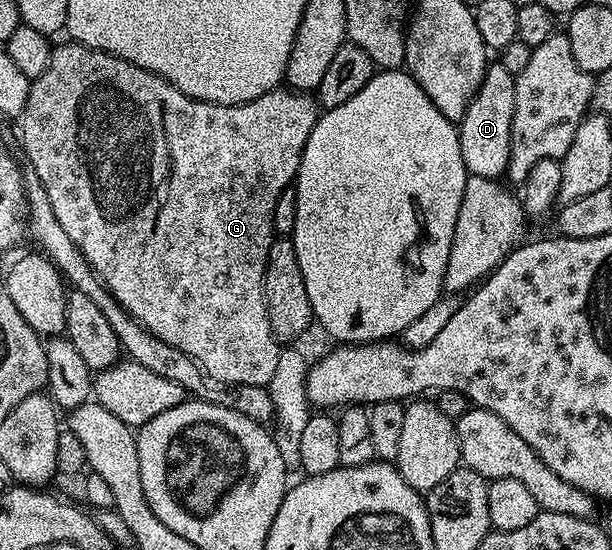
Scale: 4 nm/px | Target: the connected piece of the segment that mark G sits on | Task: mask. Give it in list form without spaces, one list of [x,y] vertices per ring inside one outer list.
[[[65,43],[60,45],[59,48],[57,45],[51,51],[50,61],[44,70],[44,74],[40,74],[40,78],[32,81],[30,93],[28,94],[28,102],[24,106],[20,117],[20,123],[22,123],[22,152],[26,155],[27,162],[30,163],[28,165],[29,171],[34,172],[36,178],[40,178],[40,186],[44,186],[44,194],[48,194],[48,202],[52,202],[52,210],[56,214],[56,222],[60,222],[60,226],[64,226],[68,238],[72,238],[72,242],[76,242],[76,246],[84,254],[84,258],[92,266],[94,273],[102,279],[102,285],[116,298],[116,302],[120,302],[123,310],[128,315],[134,317],[135,320],[141,322],[149,332],[156,334],[156,338],[160,338],[160,342],[168,342],[168,346],[176,346],[176,350],[184,350],[184,354],[188,354],[188,358],[195,360],[202,367],[203,372],[207,372],[213,380],[218,380],[221,384],[269,385],[272,374],[276,374],[276,358],[280,351],[280,342],[272,334],[272,326],[268,322],[268,310],[266,309],[266,299],[264,298],[264,290],[262,289],[264,286],[266,263],[268,262],[268,250],[270,249],[270,243],[276,239],[274,211],[276,210],[276,202],[280,198],[280,194],[284,194],[284,190],[291,187],[298,179],[300,158],[304,154],[304,146],[308,142],[308,134],[312,134],[312,126],[316,126],[320,115],[320,105],[317,99],[305,92],[296,92],[285,86],[279,86],[272,89],[268,94],[264,94],[252,102],[244,102],[243,104],[213,104],[212,102],[204,102],[203,100],[193,100],[188,94],[176,90],[176,86],[172,86],[164,78],[160,78],[156,74],[152,74],[132,62],[122,60],[119,56],[113,56],[112,54],[101,52],[95,48],[89,48],[83,44]]]

